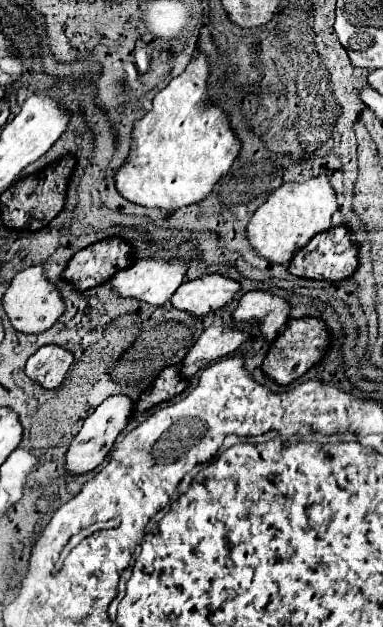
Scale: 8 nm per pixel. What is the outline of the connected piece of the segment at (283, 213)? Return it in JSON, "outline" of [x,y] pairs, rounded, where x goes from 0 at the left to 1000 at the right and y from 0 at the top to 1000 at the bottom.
{"outline":[[[854,279],[817,282],[796,292],[739,292],[661,340],[640,378],[661,400],[671,400],[681,410],[723,423],[749,423],[770,400],[791,397],[791,391],[802,391],[802,384],[812,384],[828,372],[843,372],[854,362],[864,362],[875,340],[885,340],[880,311],[859,295]]]}

